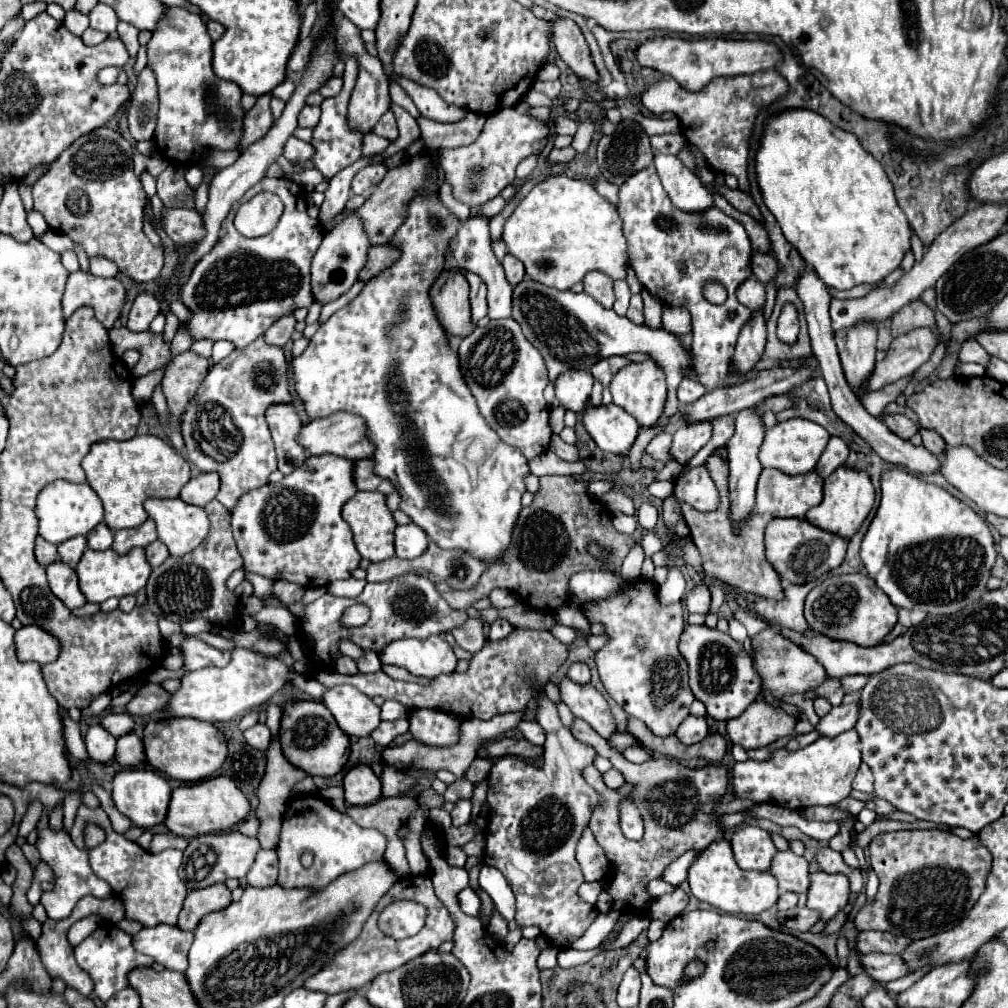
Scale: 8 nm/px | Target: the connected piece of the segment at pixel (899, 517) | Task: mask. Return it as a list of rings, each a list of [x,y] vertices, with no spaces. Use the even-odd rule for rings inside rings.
[[[895,468],[881,474],[881,502],[861,544],[861,560],[867,576],[889,596],[897,608],[919,608],[933,616],[949,616],[981,600],[997,560],[995,542],[987,522],[965,502],[947,490],[921,482],[919,476]]]

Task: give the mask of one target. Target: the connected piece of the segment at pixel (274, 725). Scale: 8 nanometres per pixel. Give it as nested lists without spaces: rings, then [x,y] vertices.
[[[269,704],[267,707],[267,720],[265,724],[271,731],[272,738],[278,733],[280,728],[281,708],[276,704]]]

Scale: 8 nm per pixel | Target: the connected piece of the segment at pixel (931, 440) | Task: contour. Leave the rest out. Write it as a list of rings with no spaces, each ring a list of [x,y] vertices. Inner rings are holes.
[[[919,430],[919,432],[923,436],[923,446],[931,454],[935,454],[935,456],[943,456],[945,454],[947,444],[945,444],[945,440],[941,440],[941,436],[937,436],[937,432],[933,432],[933,430]]]

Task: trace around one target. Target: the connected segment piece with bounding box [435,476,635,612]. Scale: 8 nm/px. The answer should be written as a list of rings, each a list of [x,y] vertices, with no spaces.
[[[541,476],[533,504],[523,508],[519,514],[513,530],[513,542],[505,552],[505,562],[491,564],[491,568],[481,574],[477,588],[469,592],[451,590],[445,582],[435,584],[435,588],[441,592],[447,604],[457,610],[467,610],[475,600],[489,596],[489,592],[495,588],[507,588],[511,592],[519,592],[519,598],[525,604],[535,600],[537,610],[557,612],[569,598],[569,580],[573,574],[601,570],[601,560],[587,550],[591,542],[597,542],[601,550],[609,552],[607,564],[615,564],[615,570],[621,570],[629,548],[635,544],[631,536],[619,534],[613,528],[609,508],[589,496],[585,480],[573,476]]]

